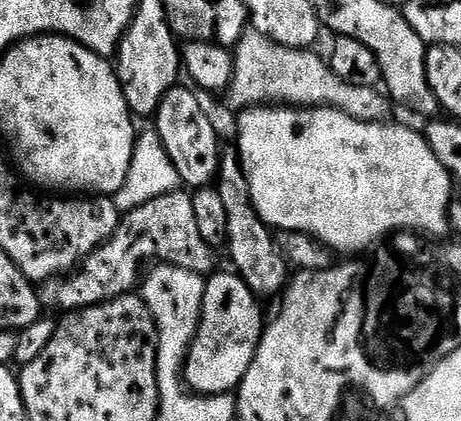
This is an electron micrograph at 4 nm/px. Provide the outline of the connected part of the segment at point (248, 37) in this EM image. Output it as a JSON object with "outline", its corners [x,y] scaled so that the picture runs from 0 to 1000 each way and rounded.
{"outline":[[[538,69],[505,116],[510,176],[486,223],[488,249],[508,268],[544,252],[627,247],[636,254],[731,257],[787,290],[833,290],[852,261],[846,233],[816,207],[764,202],[722,173],[716,152],[681,119],[631,119],[601,107],[562,74]]]}

